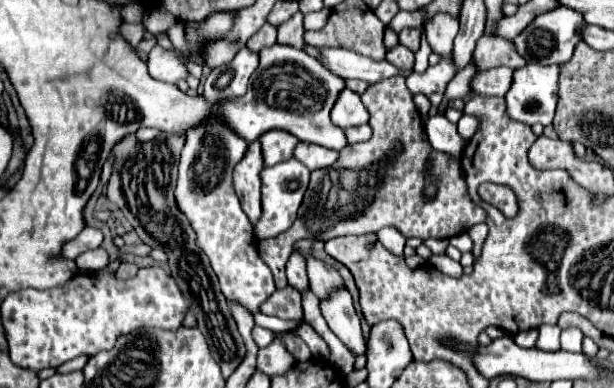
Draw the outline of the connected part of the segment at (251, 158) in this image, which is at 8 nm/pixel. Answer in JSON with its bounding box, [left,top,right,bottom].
[234,141,262,223]

